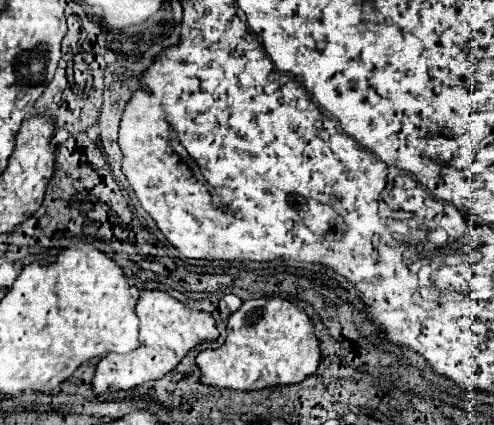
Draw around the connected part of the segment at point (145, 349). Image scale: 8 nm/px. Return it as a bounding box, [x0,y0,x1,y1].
[92,290,218,394]

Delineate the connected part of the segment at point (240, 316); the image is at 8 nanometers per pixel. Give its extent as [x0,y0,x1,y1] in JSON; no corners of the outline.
[196,298,320,390]

